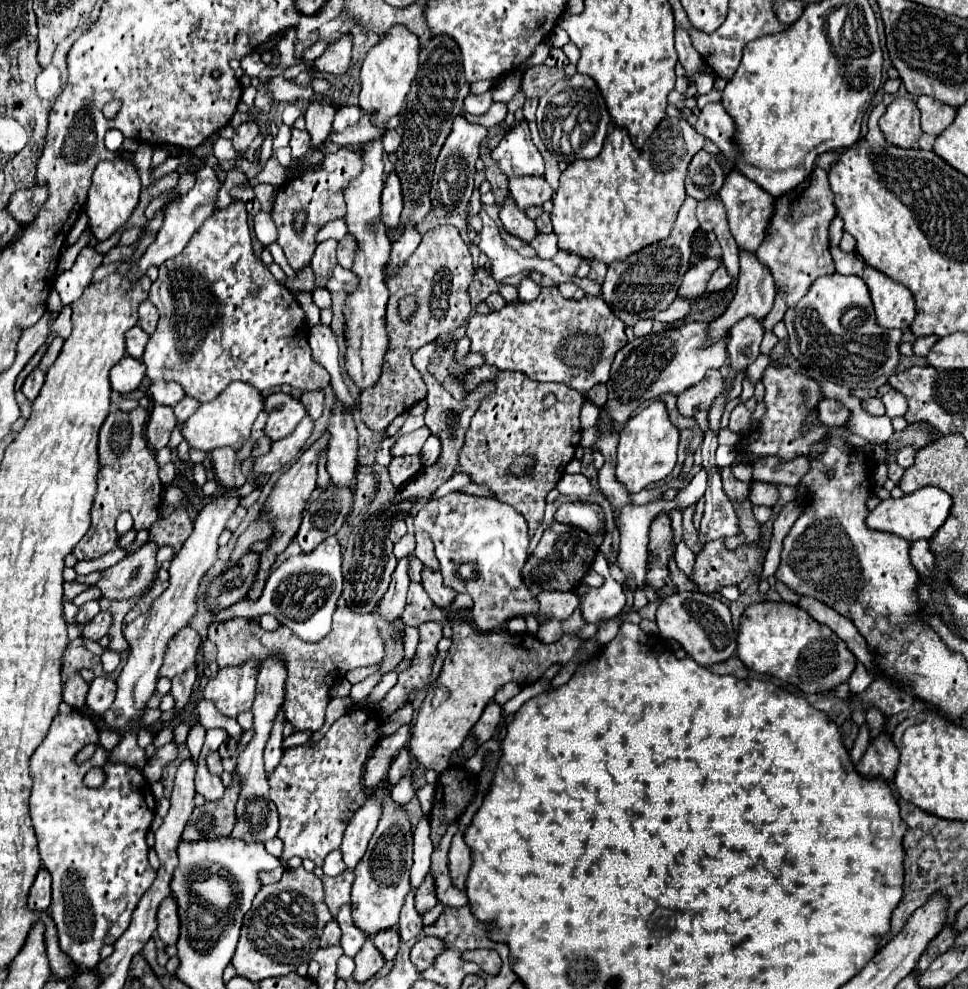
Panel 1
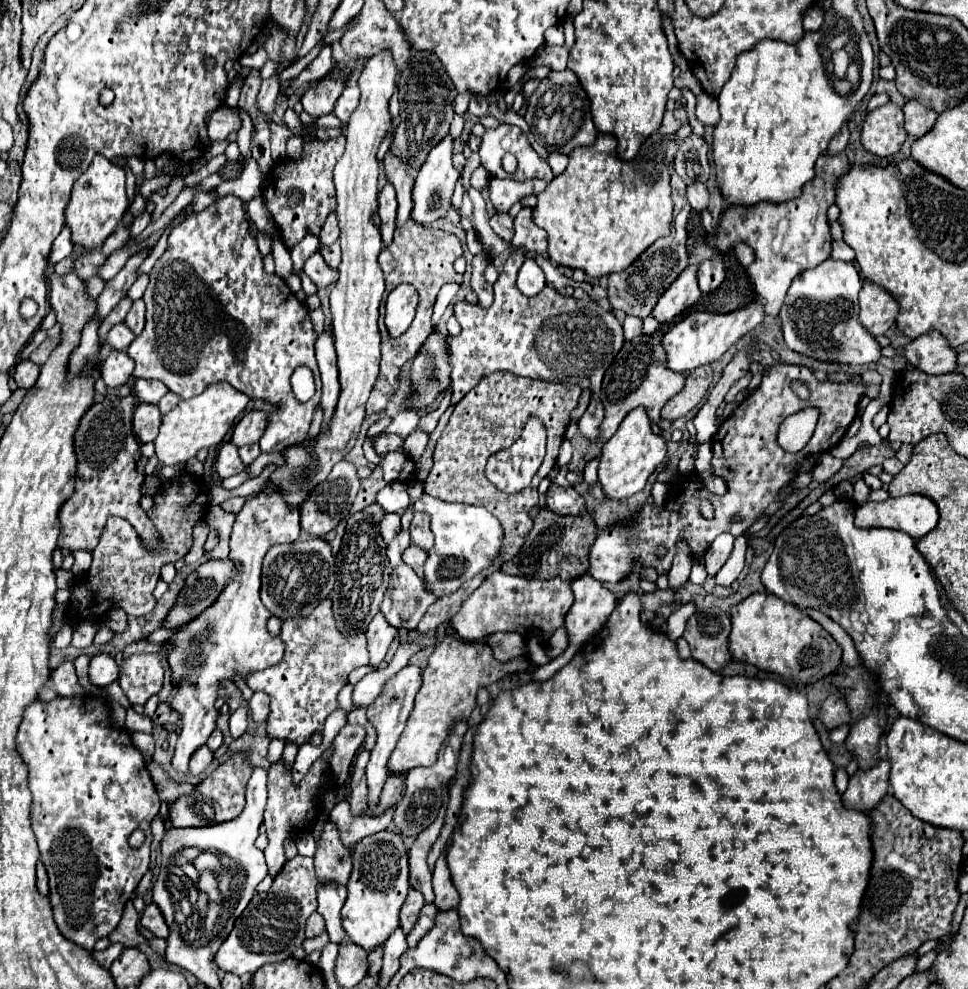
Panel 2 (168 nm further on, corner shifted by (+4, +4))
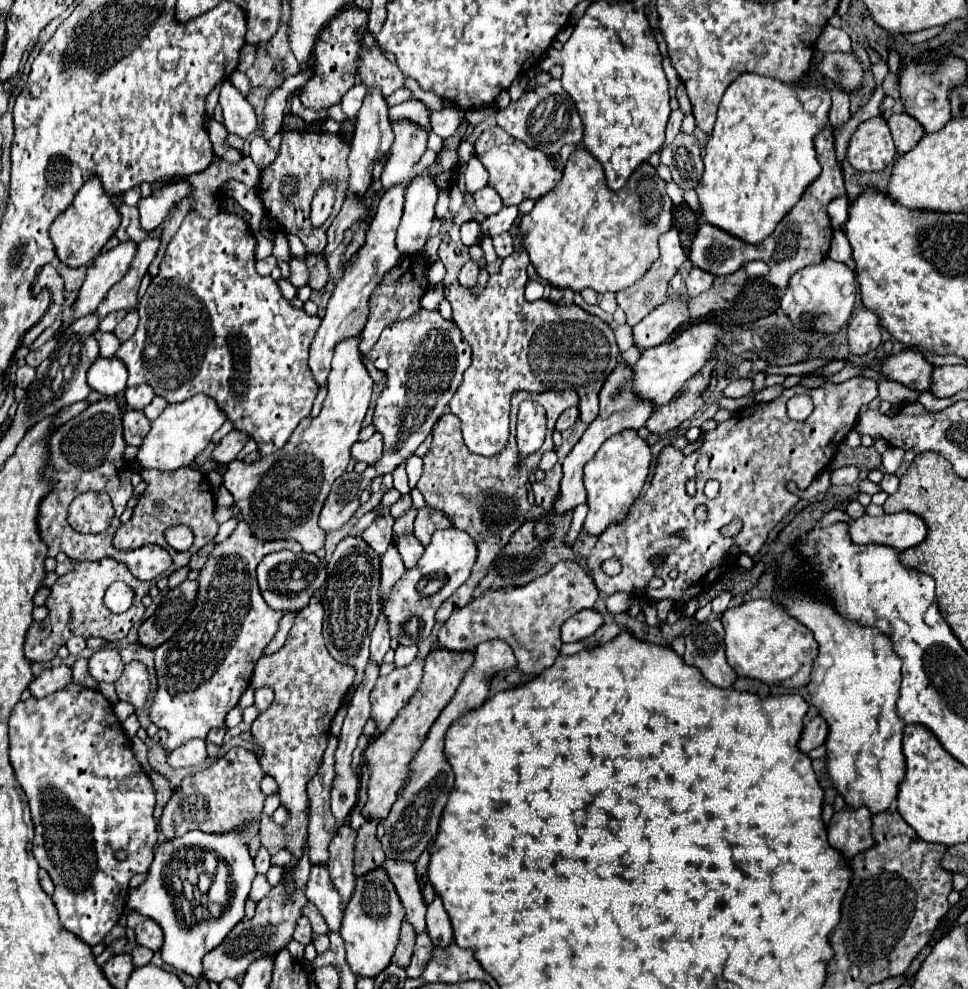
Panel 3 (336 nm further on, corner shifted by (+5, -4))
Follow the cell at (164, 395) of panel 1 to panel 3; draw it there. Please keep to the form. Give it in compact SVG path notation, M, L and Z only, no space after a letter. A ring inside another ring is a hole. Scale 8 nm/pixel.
M137 385L125 389L125 401L131 409L145 409L153 399L153 389L149 385Z

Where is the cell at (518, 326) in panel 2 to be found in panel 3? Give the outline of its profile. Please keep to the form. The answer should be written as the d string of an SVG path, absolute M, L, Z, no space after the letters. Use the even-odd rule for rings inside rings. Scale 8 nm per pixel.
M521 249L521 253L513 253L513 255L509 255L509 257L503 259L499 273L489 277L487 287L485 287L479 295L473 295L473 293L471 293L467 287L463 287L459 281L451 283L451 285L445 289L445 299L451 303L451 309L453 309L453 321L457 323L457 327L459 327L461 333L465 335L465 341L467 341L467 343L471 345L471 349L473 349L473 363L471 363L471 367L465 371L463 383L461 383L457 395L453 397L453 401L449 403L449 407L451 407L451 413L455 413L455 415L461 419L461 423L463 423L463 439L465 439L465 445L469 447L469 451L479 453L479 455L495 455L497 451L501 451L501 449L505 447L507 437L509 437L509 399L511 399L513 391L523 389L523 391L529 391L529 393L531 393L531 391L549 391L549 389L551 389L551 391L553 391L553 389L575 389L577 395L579 395L579 399L581 399L581 401L579 401L579 417L581 417L583 423L591 423L591 421L597 417L597 413L599 413L599 391L601 391L605 379L609 377L609 373L617 367L619 347L617 347L617 343L615 343L613 329L611 329L605 321L601 321L599 317L593 317L593 315L585 313L585 311L583 311L581 307L577 307L577 305L563 305L563 307L559 307L559 305L555 305L555 303L551 303L551 301L533 301L533 303L525 301L524 289L528 281L527 265L529 265L529 257L525 255L525 249Z

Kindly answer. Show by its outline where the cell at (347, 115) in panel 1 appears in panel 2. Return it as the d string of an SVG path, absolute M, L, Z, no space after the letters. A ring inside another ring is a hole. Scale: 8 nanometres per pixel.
M346 85L346 89L342 91L342 95L338 97L336 101L336 107L334 107L334 115L346 123L346 119L350 119L354 107L358 105L358 85Z

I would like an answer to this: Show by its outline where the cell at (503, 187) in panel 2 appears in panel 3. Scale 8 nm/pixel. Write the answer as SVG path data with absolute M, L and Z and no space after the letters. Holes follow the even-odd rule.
M489 185L475 191L473 193L473 199L475 199L475 207L479 213L483 213L485 217L493 215L493 213L499 213L503 203L501 203L501 197L497 195L497 191L493 191Z

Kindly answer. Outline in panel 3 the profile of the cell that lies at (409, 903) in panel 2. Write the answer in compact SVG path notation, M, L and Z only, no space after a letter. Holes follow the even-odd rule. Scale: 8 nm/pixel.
M403 923L401 939L397 943L397 949L395 949L395 955L393 955L393 963L405 969L411 963L413 945L415 945L415 931L413 931L413 927L409 927L409 923Z

